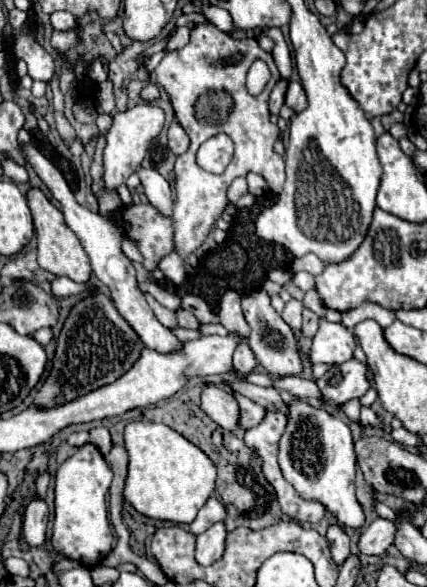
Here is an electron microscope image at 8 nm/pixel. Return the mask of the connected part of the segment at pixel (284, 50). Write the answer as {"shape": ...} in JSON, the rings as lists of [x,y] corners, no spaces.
{"shape":[[[267,28],[259,36],[269,36],[275,40],[275,47],[272,51],[273,59],[281,76],[289,78],[292,74],[292,57],[287,42],[283,38],[283,32],[279,28]]]}

